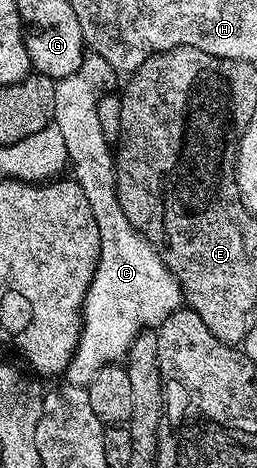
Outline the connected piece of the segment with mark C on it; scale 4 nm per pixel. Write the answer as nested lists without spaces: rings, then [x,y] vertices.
[[[94,54],[84,55],[81,66],[67,78],[61,78],[55,86],[55,125],[65,137],[65,150],[69,161],[69,172],[81,186],[85,198],[89,201],[89,210],[93,210],[93,218],[97,222],[97,230],[101,238],[99,247],[99,261],[97,270],[93,274],[93,282],[87,291],[87,297],[83,303],[83,322],[79,330],[79,345],[71,355],[71,361],[67,364],[65,373],[66,383],[76,384],[86,388],[89,382],[93,382],[93,374],[101,370],[106,364],[122,361],[131,349],[132,342],[143,329],[154,329],[169,314],[181,307],[184,303],[183,289],[175,280],[175,276],[165,266],[165,262],[157,254],[146,238],[125,218],[121,210],[121,202],[117,202],[117,190],[115,189],[115,158],[113,148],[107,142],[102,133],[101,121],[98,118],[98,102],[100,95],[106,93],[111,83],[117,79],[115,69],[105,62],[105,58]]]

